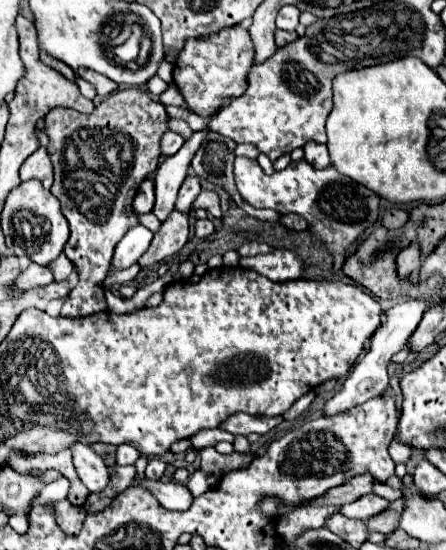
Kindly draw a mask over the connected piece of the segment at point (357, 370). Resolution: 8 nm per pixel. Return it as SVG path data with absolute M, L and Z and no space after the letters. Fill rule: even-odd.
M422 296L422 298L408 298L406 302L400 302L396 306L392 306L386 314L384 314L384 320L380 324L380 328L376 330L376 334L372 336L372 344L370 344L370 350L368 354L356 362L356 366L352 368L350 376L346 378L346 382L342 384L342 388L324 404L324 416L334 416L334 414L342 414L358 404L364 404L368 398L376 398L376 396L382 396L388 388L388 372L386 372L386 366L390 362L390 358L400 352L412 332L416 330L418 322L422 320L422 314L426 312L426 308L430 306L430 298L428 296Z

